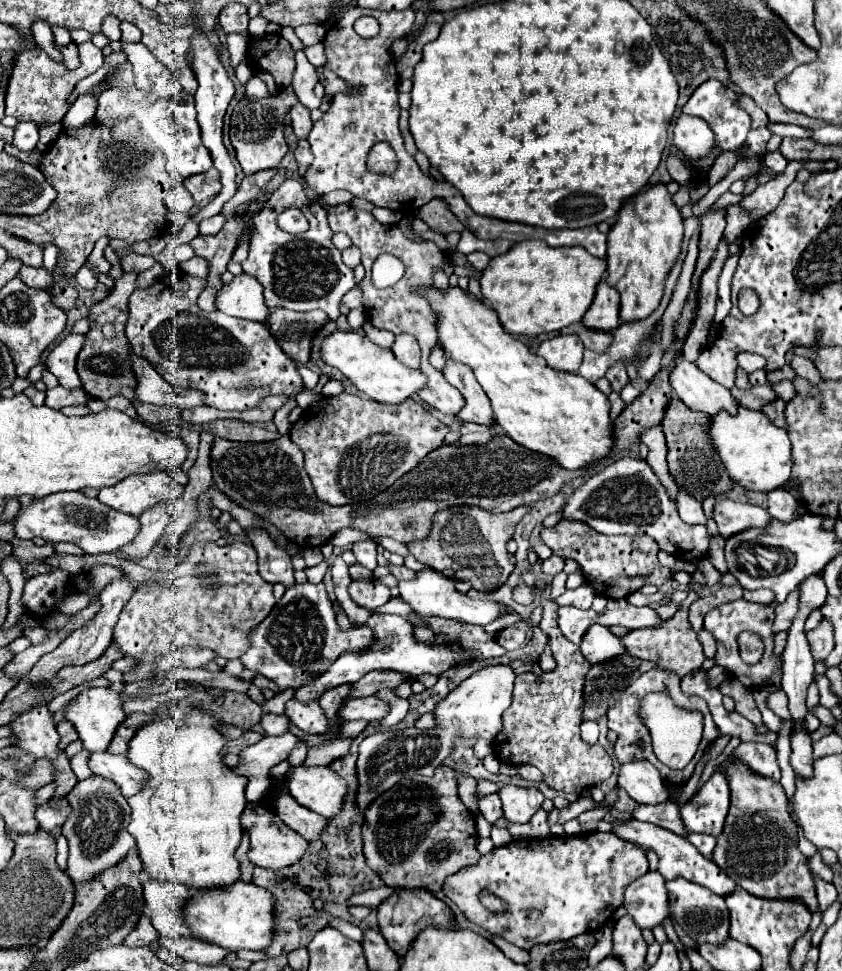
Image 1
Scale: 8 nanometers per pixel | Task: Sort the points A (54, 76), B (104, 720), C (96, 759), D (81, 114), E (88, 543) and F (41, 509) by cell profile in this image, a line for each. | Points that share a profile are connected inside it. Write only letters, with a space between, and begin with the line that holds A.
A
B
C
D
E F

